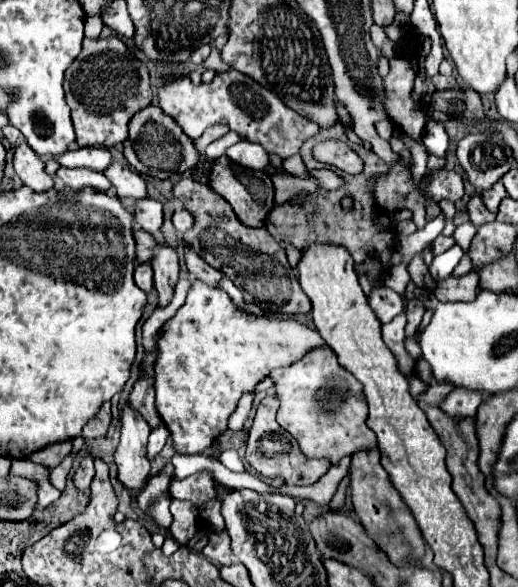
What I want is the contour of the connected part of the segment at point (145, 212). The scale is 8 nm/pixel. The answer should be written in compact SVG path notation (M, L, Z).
M140 199L136 201L136 211L134 211L134 221L148 233L156 235L158 229L162 227L162 203L154 199Z

